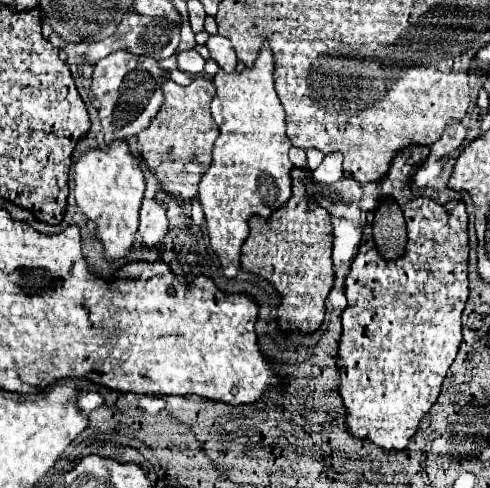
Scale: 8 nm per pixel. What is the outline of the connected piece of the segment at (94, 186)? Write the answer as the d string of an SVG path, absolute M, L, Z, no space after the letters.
M117 141L105 151L91 149L75 163L75 203L79 211L95 223L97 239L103 243L107 261L125 257L135 245L143 191L143 171L135 167L135 155L131 153L127 141Z

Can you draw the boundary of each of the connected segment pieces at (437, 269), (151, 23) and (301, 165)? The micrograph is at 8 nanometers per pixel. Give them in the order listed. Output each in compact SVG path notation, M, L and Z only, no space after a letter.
M415 195L415 229L411 229L411 225L407 225L407 249L405 255L399 257L397 261L385 261L371 237L371 215L367 221L367 227L363 231L363 239L359 245L359 253L351 265L351 271L347 275L345 281L345 293L349 299L349 305L343 313L343 337L339 343L339 357L337 357L337 367L339 367L339 397L345 405L345 425L347 431L357 437L357 439L367 439L373 445L381 447L383 451L403 451L409 443L409 439L415 435L417 425L421 421L421 417L431 409L431 405L437 401L439 393L441 393L441 383L451 367L451 363L455 361L459 343L461 343L461 313L467 301L467 257L469 257L469 241L467 241L467 213L465 213L465 205L459 201L449 201L445 205L439 205L433 199L427 199L425 195Z
M125 13L123 21L119 23L115 35L99 41L99 43L91 43L87 53L85 53L85 63L89 65L95 65L99 59L123 49L123 51L129 51L137 57L145 55L145 57L153 57L153 59L167 59L175 53L179 45L179 29L175 29L175 25L171 25L171 21L163 19L163 17L143 17L139 13Z
M291 147L289 159L291 159L291 163L293 163L297 169L307 169L307 157L305 157L305 151L303 151L303 149Z

